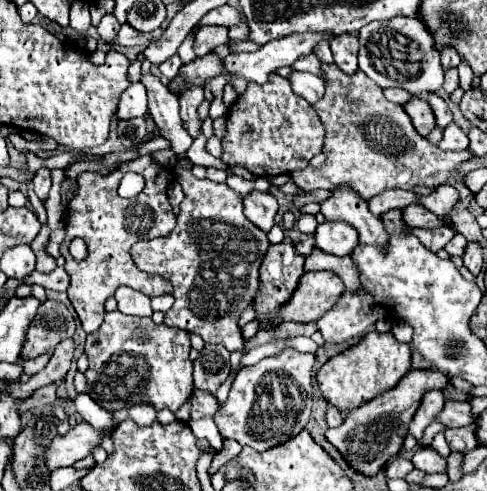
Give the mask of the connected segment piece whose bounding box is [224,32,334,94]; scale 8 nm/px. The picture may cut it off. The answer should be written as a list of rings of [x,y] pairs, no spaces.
[[[306,32],[306,34],[288,34],[284,38],[278,38],[278,40],[270,40],[268,44],[264,44],[260,50],[248,54],[248,52],[242,52],[242,54],[228,54],[226,60],[224,60],[224,66],[226,66],[226,72],[234,74],[236,78],[230,82],[238,94],[242,94],[248,86],[248,82],[266,82],[268,74],[276,72],[278,68],[282,66],[292,66],[298,58],[304,58],[308,54],[314,54],[314,48],[322,42],[322,40],[332,40],[334,34],[330,32]]]

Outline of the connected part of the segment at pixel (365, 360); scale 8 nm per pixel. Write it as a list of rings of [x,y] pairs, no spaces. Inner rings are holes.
[[[368,332],[360,344],[344,350],[342,354],[330,358],[320,370],[318,370],[318,386],[328,404],[342,412],[350,412],[364,402],[374,400],[376,396],[384,394],[386,390],[392,390],[396,382],[410,370],[412,366],[412,350],[410,344],[398,342],[392,332]]]

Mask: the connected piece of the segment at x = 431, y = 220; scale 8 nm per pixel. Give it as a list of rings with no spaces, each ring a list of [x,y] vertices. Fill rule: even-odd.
[[[412,204],[408,208],[404,208],[404,218],[408,224],[412,224],[414,228],[438,228],[438,226],[452,226],[450,222],[444,222],[440,216],[436,216],[434,212],[426,210],[420,204]]]

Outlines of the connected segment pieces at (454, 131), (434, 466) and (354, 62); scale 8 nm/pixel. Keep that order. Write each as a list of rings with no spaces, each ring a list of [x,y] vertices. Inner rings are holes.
[[[450,122],[444,130],[444,138],[440,142],[440,148],[442,150],[464,150],[464,148],[468,148],[468,144],[470,144],[468,134],[456,122]]]
[[[430,446],[420,448],[420,450],[414,454],[412,464],[414,464],[418,470],[424,470],[426,474],[434,474],[434,472],[444,472],[444,470],[446,470],[446,460],[444,460],[436,450],[432,450]]]
[[[342,34],[330,42],[336,66],[346,72],[354,74],[358,70],[358,34]]]

